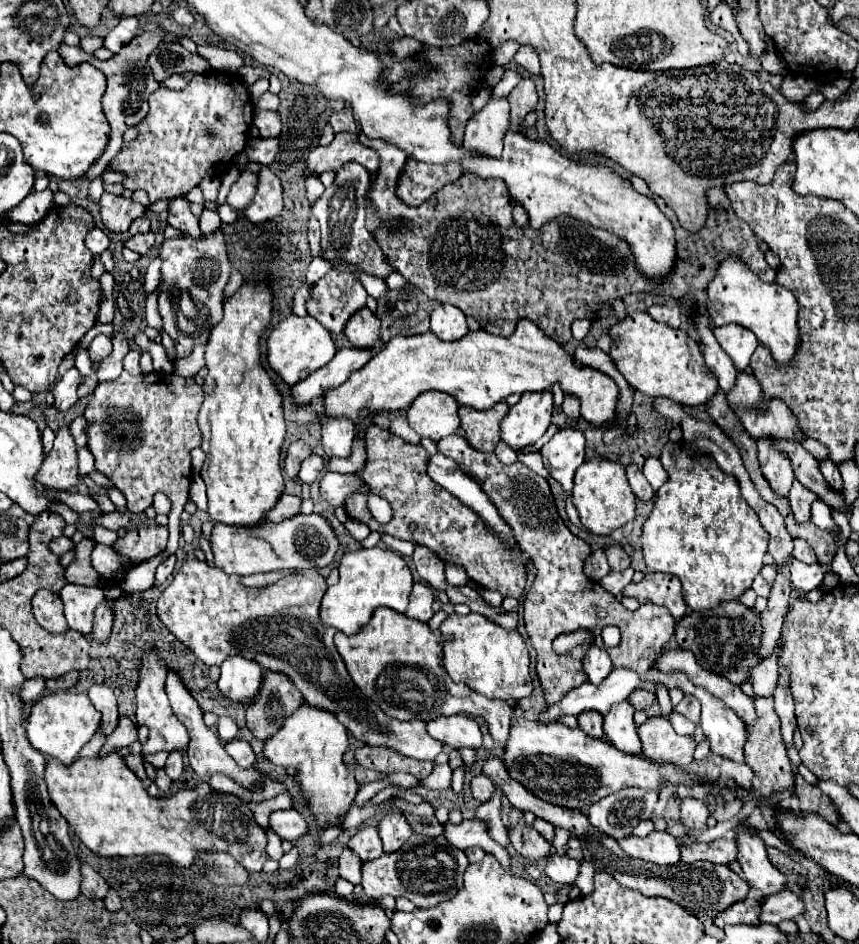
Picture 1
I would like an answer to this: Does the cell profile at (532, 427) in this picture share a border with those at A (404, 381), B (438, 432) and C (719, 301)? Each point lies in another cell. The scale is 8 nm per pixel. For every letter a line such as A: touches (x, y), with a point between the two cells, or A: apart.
A: touches (535, 391)
B: apart
C: apart

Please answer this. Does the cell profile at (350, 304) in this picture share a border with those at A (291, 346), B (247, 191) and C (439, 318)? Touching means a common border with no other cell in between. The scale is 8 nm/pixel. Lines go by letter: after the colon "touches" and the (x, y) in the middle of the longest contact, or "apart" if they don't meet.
A: touches (321, 324)
B: apart
C: apart

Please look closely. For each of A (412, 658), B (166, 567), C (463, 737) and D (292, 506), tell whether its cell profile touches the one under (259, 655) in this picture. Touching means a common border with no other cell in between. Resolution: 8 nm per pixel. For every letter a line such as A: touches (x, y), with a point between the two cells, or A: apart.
A: touches (365, 694)
B: touches (168, 579)
C: touches (432, 737)
D: apart

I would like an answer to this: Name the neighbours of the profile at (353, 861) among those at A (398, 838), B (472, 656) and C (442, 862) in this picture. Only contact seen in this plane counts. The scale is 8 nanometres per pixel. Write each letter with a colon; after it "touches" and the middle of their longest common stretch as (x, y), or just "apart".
A: apart
B: apart
C: touches (361, 872)

